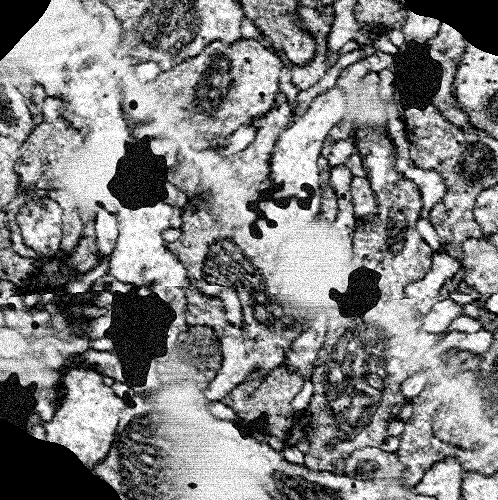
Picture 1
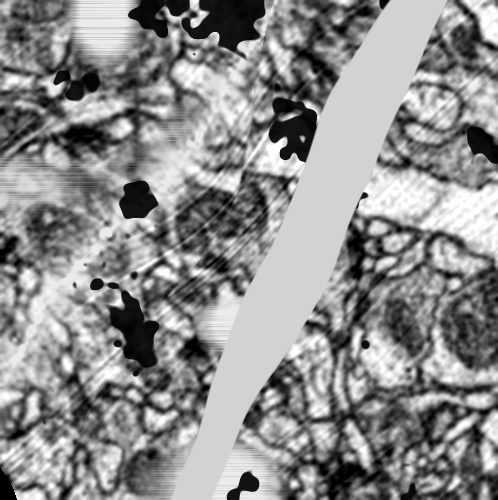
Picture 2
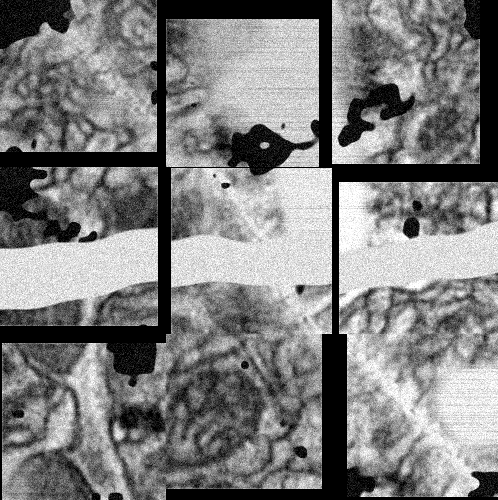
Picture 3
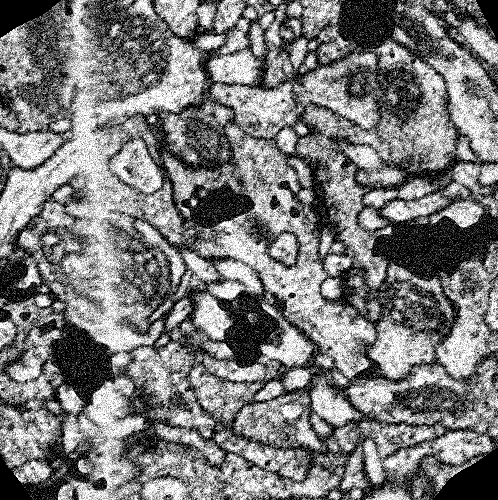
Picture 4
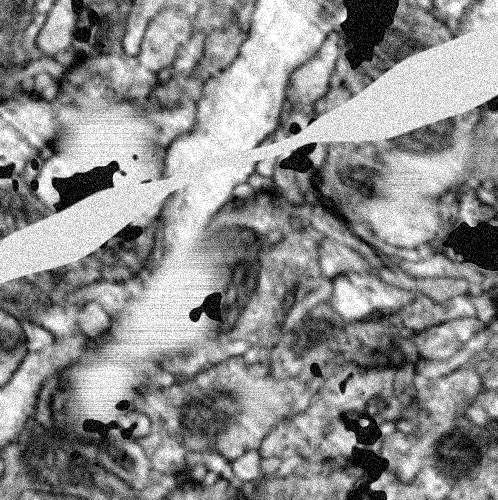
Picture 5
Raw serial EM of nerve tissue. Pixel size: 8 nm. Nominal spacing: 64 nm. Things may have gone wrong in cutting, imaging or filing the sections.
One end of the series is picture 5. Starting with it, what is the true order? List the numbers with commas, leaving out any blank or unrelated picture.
5, 2, 1, 3, 4

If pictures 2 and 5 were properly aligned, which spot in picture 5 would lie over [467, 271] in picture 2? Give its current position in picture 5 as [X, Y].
[338, 53]

